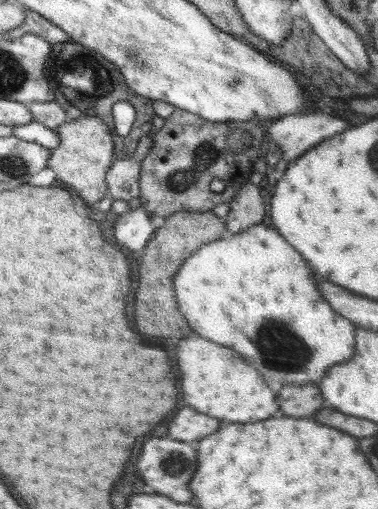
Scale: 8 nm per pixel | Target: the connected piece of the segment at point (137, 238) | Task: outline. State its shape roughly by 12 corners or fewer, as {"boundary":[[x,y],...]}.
{"boundary":[[140,206],[118,216],[114,241],[142,252],[159,222]]}

